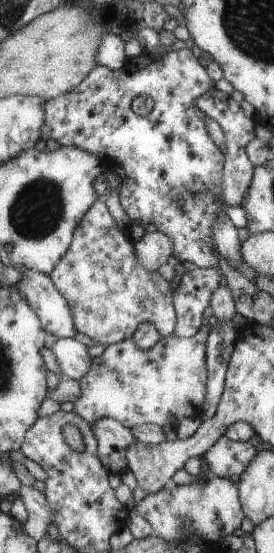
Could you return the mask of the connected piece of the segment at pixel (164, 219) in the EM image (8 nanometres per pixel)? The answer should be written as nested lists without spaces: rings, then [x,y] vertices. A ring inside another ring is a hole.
[[[185,48],[182,50],[168,51],[166,54],[161,56],[155,62],[144,66],[144,68],[138,68],[134,72],[126,72],[123,67],[118,70],[109,70],[101,65],[95,65],[81,82],[78,82],[74,88],[65,94],[60,94],[52,99],[46,99],[44,106],[42,106],[42,126],[40,126],[40,139],[48,140],[52,139],[58,142],[60,146],[77,148],[78,150],[84,150],[88,154],[94,154],[96,158],[111,158],[112,161],[118,164],[118,168],[122,170],[125,179],[120,184],[118,193],[118,201],[122,210],[129,220],[134,220],[138,225],[146,225],[147,223],[153,224],[156,227],[156,231],[161,234],[166,234],[172,242],[172,255],[179,262],[190,262],[196,268],[216,268],[218,265],[218,256],[212,252],[215,250],[214,244],[212,244],[212,220],[214,216],[212,214],[223,214],[226,213],[226,206],[222,202],[220,194],[220,174],[222,174],[222,160],[223,154],[216,148],[215,144],[210,139],[206,132],[206,126],[204,126],[205,115],[194,106],[194,100],[204,94],[213,86],[213,82],[208,77],[208,74],[204,71],[202,64],[191,54],[191,52]],[[144,95],[152,99],[154,105],[152,110],[146,114],[146,116],[136,116],[136,113],[130,109],[130,104],[135,97]]]

